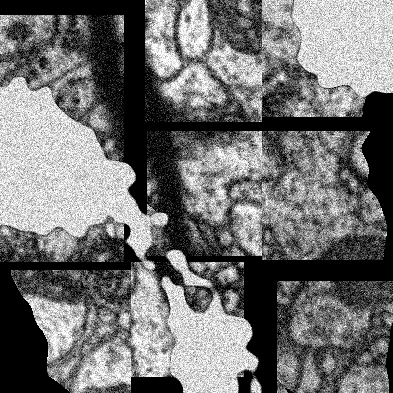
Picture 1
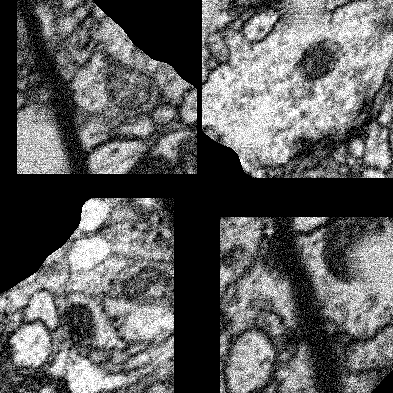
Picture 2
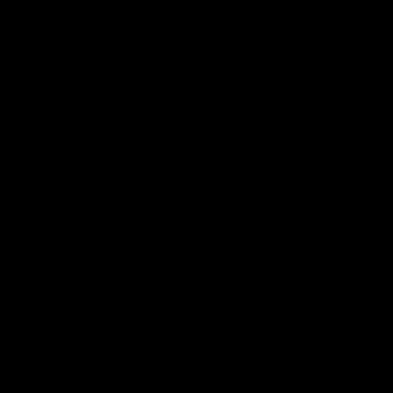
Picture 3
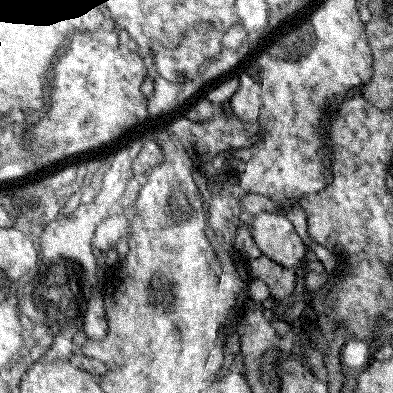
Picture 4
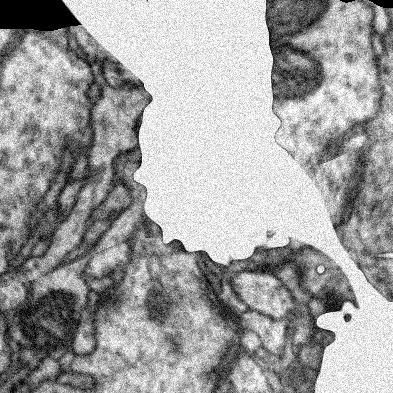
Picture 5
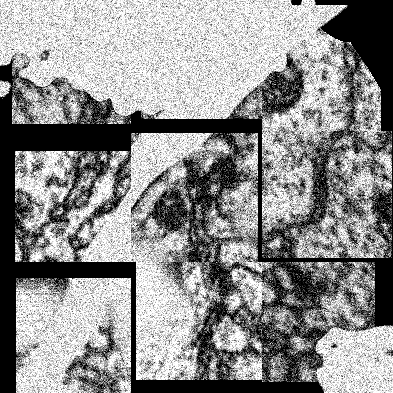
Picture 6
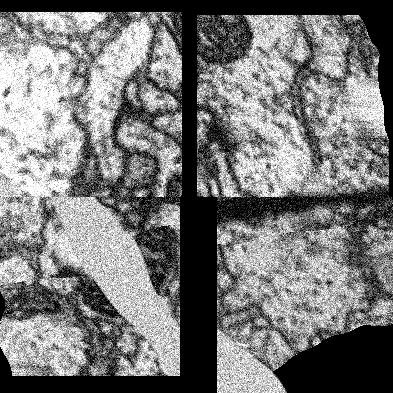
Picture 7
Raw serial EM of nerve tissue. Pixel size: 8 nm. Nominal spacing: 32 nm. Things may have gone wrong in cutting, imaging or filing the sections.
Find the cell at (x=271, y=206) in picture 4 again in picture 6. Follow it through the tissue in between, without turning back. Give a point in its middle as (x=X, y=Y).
(x=219, y=228)

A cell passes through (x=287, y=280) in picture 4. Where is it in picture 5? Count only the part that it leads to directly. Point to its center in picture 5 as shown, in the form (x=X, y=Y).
(x=272, y=333)

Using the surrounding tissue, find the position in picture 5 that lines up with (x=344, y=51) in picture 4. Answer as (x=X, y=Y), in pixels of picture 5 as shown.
(x=353, y=85)

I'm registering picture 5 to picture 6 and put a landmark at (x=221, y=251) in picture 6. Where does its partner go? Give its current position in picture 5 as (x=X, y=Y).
(x=234, y=282)

